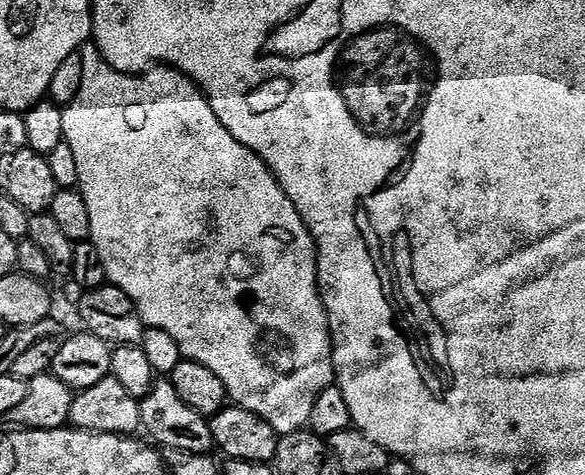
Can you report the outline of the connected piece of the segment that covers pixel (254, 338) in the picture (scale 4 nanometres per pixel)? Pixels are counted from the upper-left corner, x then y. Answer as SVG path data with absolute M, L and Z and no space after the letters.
M92 41L84 44L82 54L84 56L82 61L82 89L78 89L78 97L74 97L72 104L64 107L62 129L64 130L64 141L70 145L71 152L74 153L75 164L78 165L78 189L86 201L86 209L90 209L90 233L92 234L90 241L98 249L98 254L102 257L102 265L106 265L108 283L113 287L122 289L122 293L126 293L126 297L130 297L130 301L134 301L145 328L153 327L154 329L163 329L165 333L170 333L170 337L174 337L174 341L178 341L178 349L183 358L193 359L198 365L206 365L206 369L211 369L222 380L222 385L226 385L226 393L235 406L250 409L250 413L258 413L258 417L262 417L267 421L279 436L289 435L307 428L308 418L314 409L314 401L318 401L318 393L322 393L322 389L333 386L336 378L336 366L332 364L332 334L328 328L328 314L320 296L320 278L316 272L316 243L312 240L312 233L304 224L304 219L298 213L298 209L294 209L290 197L286 197L282 185L274 177L272 170L249 147L242 145L242 141L235 139L230 133L230 129L226 129L226 125L222 125L222 121L218 121L214 109L208 104L207 95L188 76L167 65L157 66L155 69L139 75L127 75L121 71L115 71L102 57L102 53L96 47L95 42Z

